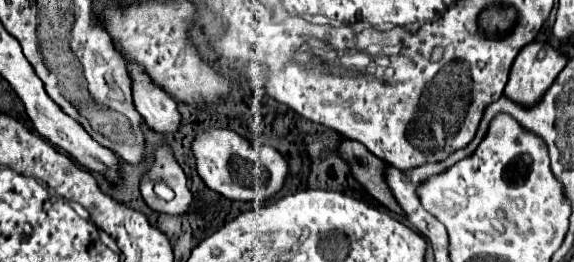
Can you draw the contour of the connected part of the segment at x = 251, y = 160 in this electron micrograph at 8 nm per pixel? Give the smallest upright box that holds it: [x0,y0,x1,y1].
[193,129,287,201]

